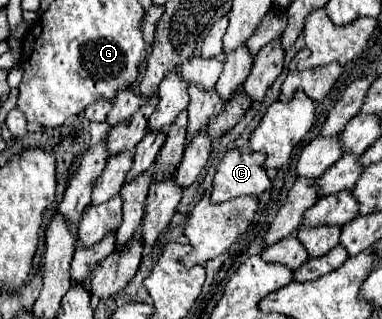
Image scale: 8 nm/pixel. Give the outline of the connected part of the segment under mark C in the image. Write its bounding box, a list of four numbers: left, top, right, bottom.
[213,149,271,203]

